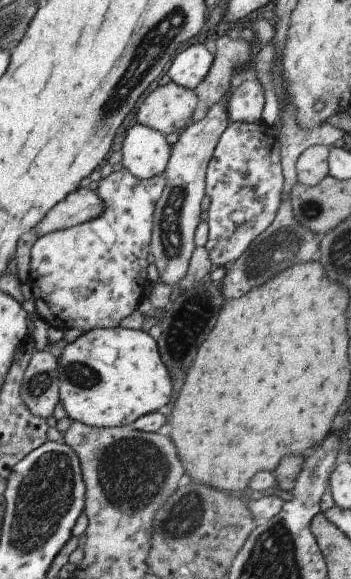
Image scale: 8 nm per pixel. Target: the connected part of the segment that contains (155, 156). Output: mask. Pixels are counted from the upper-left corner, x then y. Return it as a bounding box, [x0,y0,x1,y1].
[120,123,170,179]

